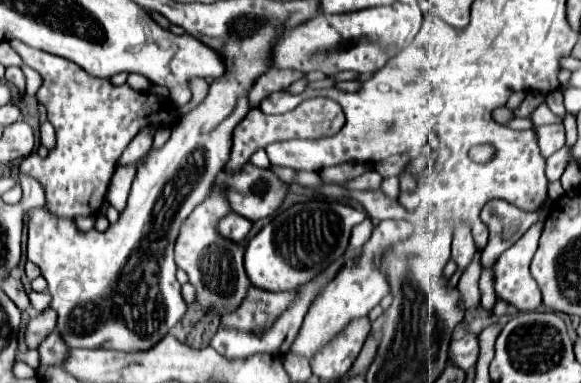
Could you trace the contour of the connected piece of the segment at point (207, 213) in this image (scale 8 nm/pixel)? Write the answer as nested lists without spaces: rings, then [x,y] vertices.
[[[209,195],[199,209],[193,209],[189,219],[179,229],[179,239],[175,241],[175,263],[189,275],[189,283],[195,287],[195,301],[205,315],[227,315],[235,311],[251,285],[243,269],[245,247],[223,239],[215,231],[215,223],[229,213],[231,207],[227,207],[223,195]]]

